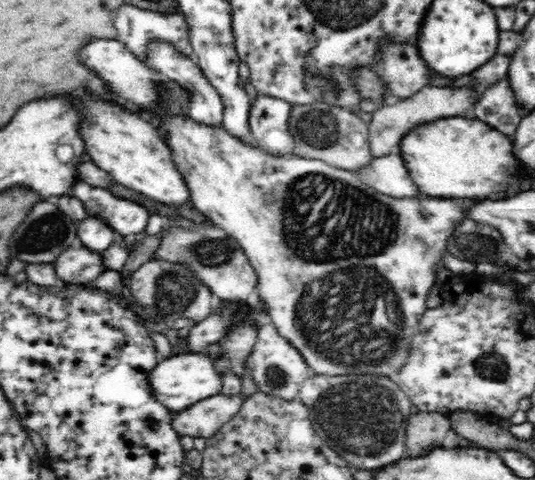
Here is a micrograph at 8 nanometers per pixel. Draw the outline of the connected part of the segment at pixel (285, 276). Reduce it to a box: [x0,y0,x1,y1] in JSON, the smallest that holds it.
[154,115,470,382]

